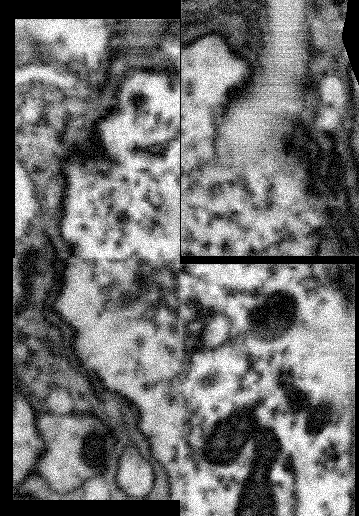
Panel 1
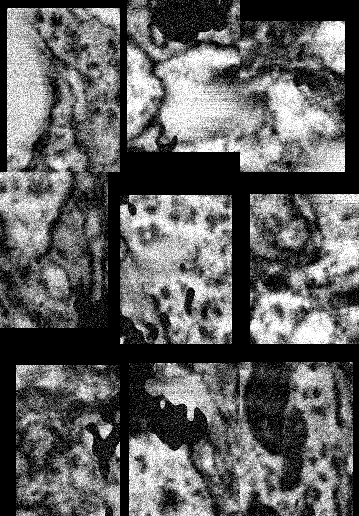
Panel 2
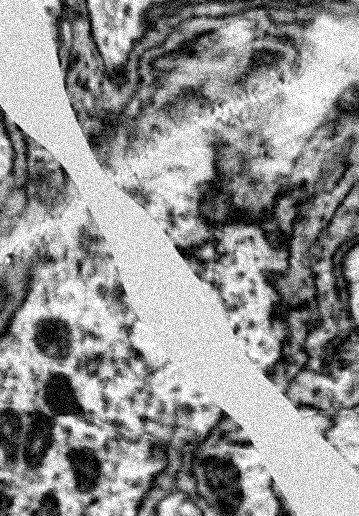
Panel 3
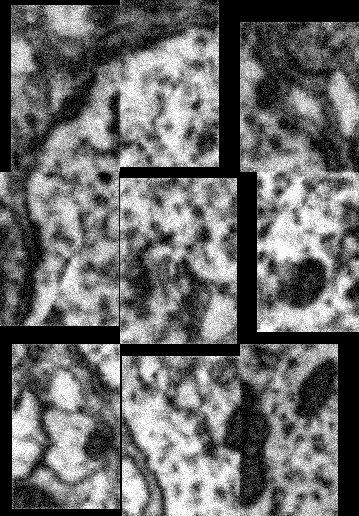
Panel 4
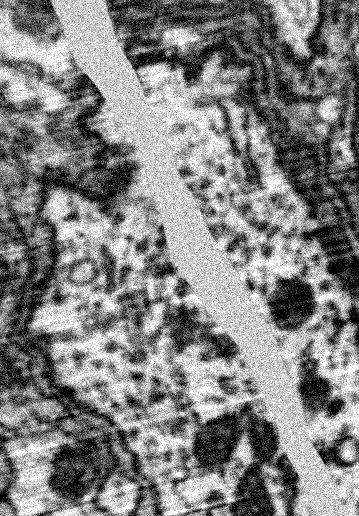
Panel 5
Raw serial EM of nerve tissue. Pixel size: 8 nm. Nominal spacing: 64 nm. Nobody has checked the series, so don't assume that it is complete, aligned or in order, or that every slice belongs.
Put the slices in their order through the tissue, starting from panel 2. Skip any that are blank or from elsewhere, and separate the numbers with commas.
2, 3, 5, 1, 4

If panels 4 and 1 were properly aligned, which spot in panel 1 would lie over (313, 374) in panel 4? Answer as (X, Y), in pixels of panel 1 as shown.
(322, 395)

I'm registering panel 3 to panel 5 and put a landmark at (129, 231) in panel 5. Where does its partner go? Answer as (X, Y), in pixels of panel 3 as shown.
(232, 220)

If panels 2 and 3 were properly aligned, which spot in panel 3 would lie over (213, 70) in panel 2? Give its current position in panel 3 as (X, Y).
(228, 453)

